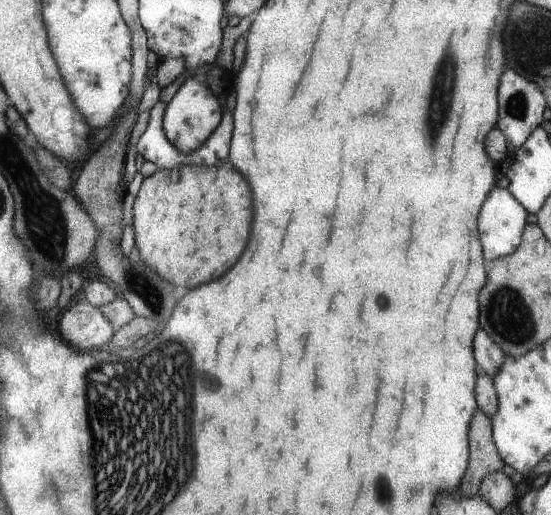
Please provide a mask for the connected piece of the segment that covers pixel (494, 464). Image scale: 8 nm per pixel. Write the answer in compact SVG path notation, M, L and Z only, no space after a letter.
M479 408L468 424L468 462L456 491L460 496L477 495L481 479L490 472L501 471L504 463L492 441L490 418Z

